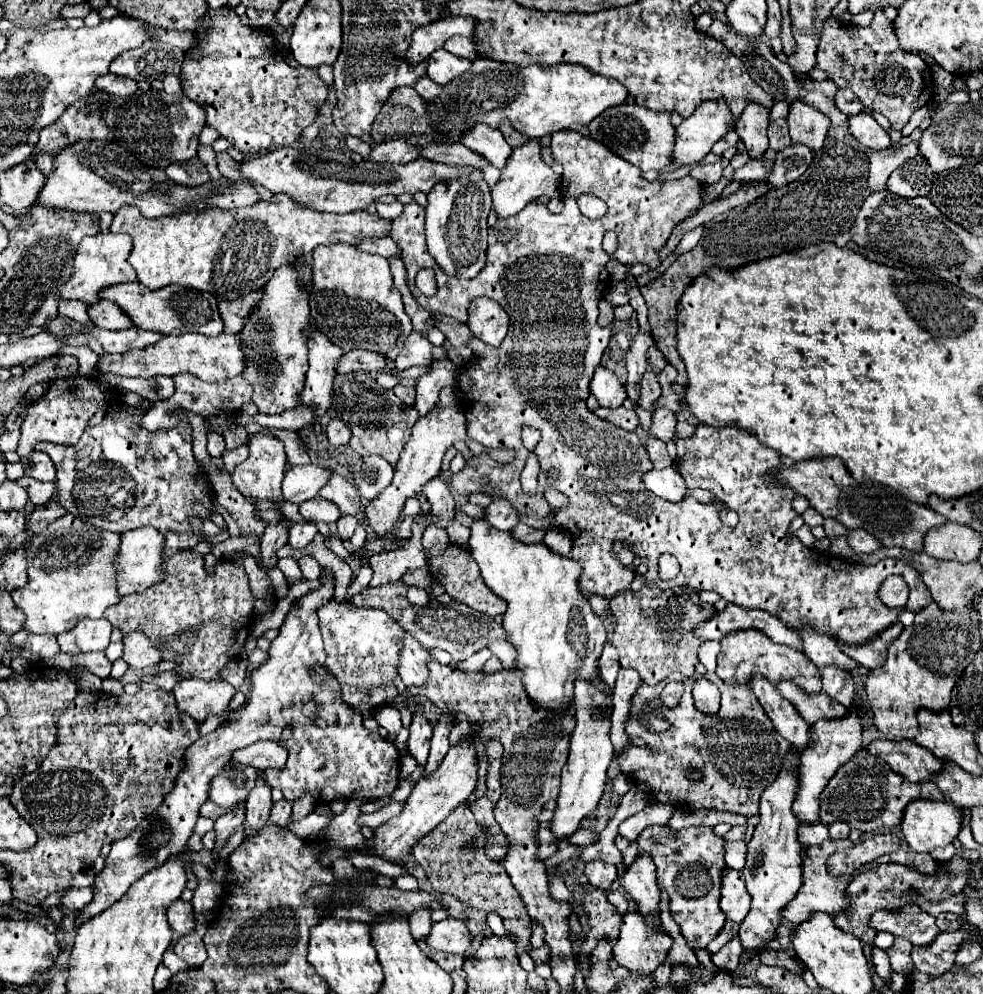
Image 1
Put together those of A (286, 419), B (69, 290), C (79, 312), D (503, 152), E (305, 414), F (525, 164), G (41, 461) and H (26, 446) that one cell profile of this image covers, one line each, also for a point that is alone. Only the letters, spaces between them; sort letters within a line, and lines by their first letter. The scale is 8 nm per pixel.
A E
B
C
D
F
G
H

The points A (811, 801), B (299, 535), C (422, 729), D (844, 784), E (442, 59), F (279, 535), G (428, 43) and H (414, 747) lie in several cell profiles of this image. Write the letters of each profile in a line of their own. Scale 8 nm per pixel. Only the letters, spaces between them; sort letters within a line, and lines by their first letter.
A
B
C H
D
E
F
G

